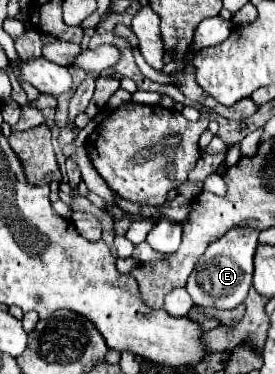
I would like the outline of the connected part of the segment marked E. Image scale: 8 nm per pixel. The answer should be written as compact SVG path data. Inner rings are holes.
M231 228L225 236L221 236L217 242L213 242L207 252L199 258L197 268L191 272L187 280L187 292L193 298L197 306L203 308L221 308L231 310L239 306L249 288L251 288L251 276L253 276L253 256L259 246L259 230L257 228Z

